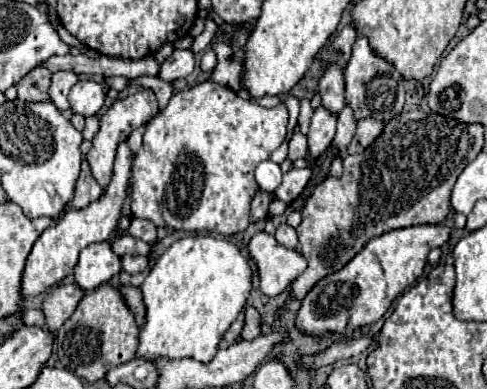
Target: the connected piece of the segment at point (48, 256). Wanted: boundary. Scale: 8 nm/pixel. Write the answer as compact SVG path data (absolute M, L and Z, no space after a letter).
M122 142L116 152L112 180L106 186L106 190L102 192L102 196L82 210L68 208L54 226L46 228L40 234L40 238L34 242L34 248L26 260L26 268L24 268L24 276L22 276L22 296L36 296L36 294L44 292L46 288L58 284L62 278L72 274L72 268L78 262L78 254L86 246L90 246L94 242L110 240L110 236L118 228L118 220L122 216L122 204L124 204L128 188L130 188L132 162L134 162L134 152L130 150L128 142Z

